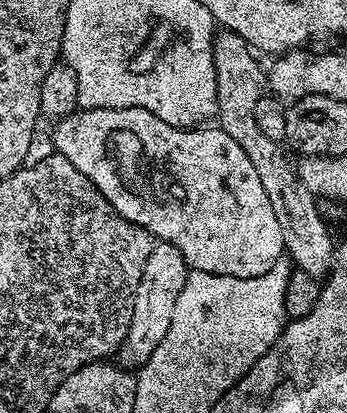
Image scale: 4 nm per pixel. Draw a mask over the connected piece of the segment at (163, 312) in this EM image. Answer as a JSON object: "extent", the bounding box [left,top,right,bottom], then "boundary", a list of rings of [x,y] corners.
{"extent":[119,243,187,366],"boundary":[[[154,243],[151,258],[147,258],[147,266],[143,266],[143,278],[137,287],[133,299],[133,313],[129,319],[129,329],[125,341],[121,343],[119,357],[122,365],[140,366],[149,359],[149,355],[163,342],[167,334],[167,326],[171,326],[171,314],[175,314],[175,298],[179,298],[179,290],[187,275],[187,265],[183,254],[173,244]]]}

